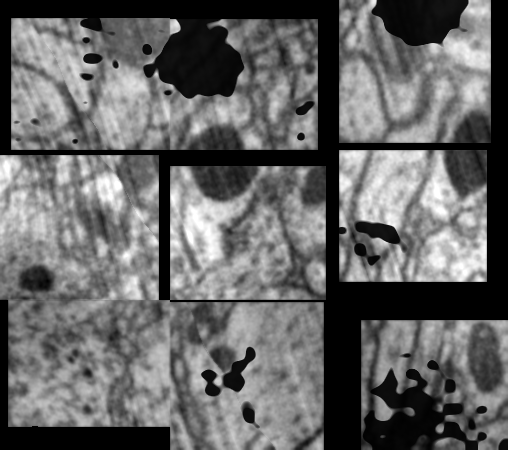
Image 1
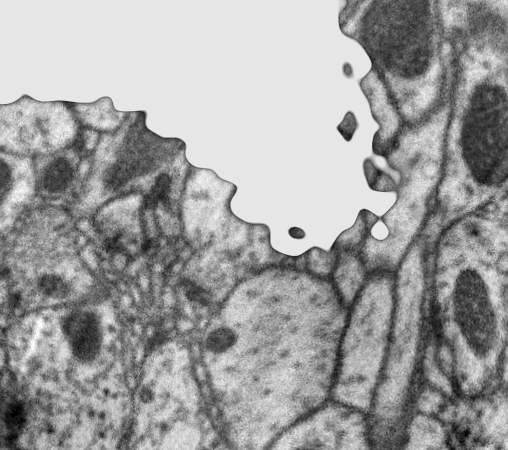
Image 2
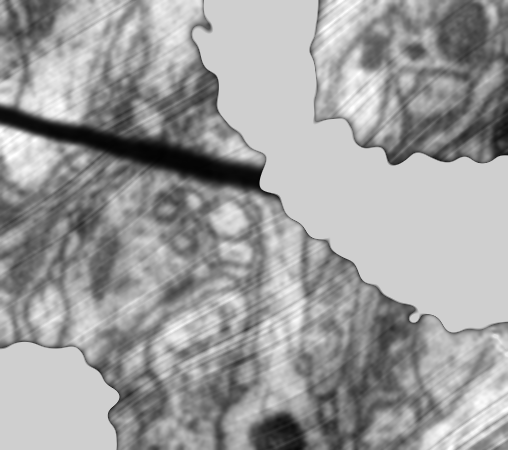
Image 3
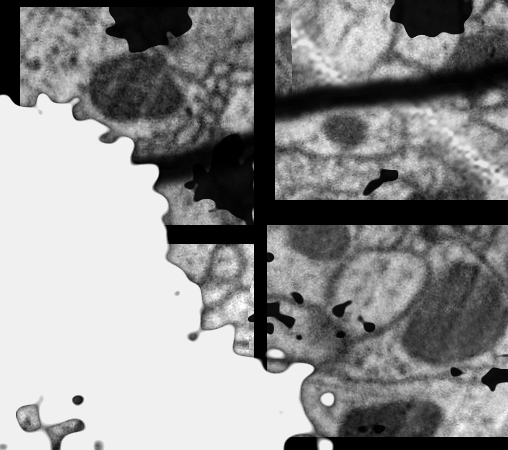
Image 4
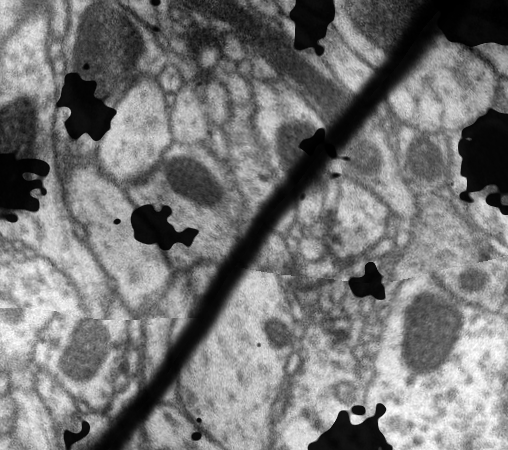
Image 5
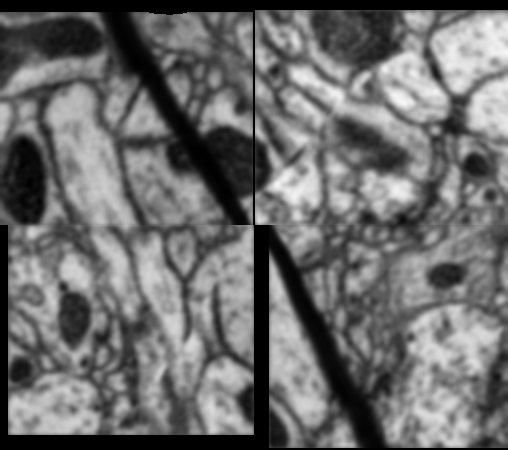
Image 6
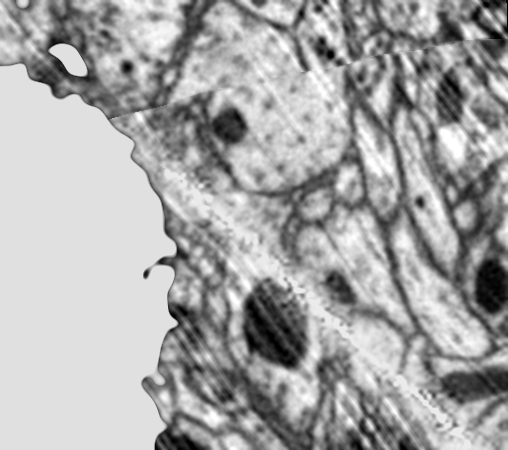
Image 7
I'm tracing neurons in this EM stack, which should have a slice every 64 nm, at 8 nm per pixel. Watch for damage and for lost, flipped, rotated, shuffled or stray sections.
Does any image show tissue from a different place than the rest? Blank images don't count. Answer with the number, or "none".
3

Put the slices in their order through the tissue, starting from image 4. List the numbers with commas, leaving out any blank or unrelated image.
4, 5, 2, 1, 6, 7

